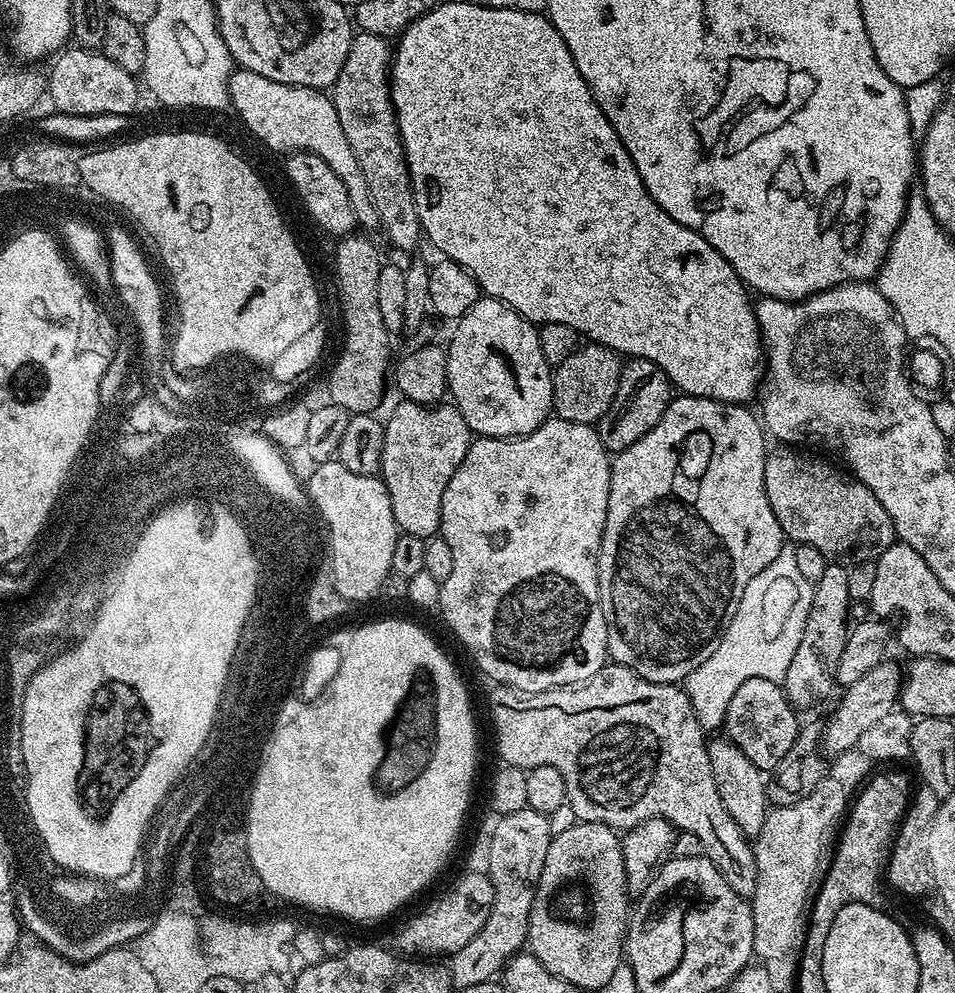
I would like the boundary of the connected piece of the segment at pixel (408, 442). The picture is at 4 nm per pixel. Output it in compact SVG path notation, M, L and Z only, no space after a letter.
M404 400L384 424L379 475L390 494L394 522L403 534L435 536L440 532L442 498L450 478L466 458L474 433L455 403L415 404Z

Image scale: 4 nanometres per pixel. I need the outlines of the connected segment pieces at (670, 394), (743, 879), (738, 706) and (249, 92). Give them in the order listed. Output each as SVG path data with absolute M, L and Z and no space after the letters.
M632 358L621 367L612 406L598 428L601 444L609 453L623 452L649 432L674 399L674 385L654 362Z
M605 666L592 677L591 680L583 681L575 686L563 688L551 688L549 692L523 692L512 688L508 684L491 685L488 692L488 712L492 715L492 728L496 731L496 748L505 765L513 768L537 768L538 766L554 766L558 774L562 774L562 782L566 782L567 804L572 807L572 815L577 821L589 824L606 824L613 830L627 830L635 824L641 824L653 818L663 818L672 823L672 827L682 832L693 832L702 838L704 856L711 860L712 865L726 878L730 890L734 894L751 898L758 882L758 870L756 869L756 854L750 845L749 837L743 836L738 826L730 818L730 814L724 808L720 795L716 793L716 781L712 778L712 768L708 764L708 754L703 743L696 741L696 732L692 729L693 713L686 703L683 691L679 692L676 684L655 684L644 680L630 669L623 666Z
M750 678L734 690L734 696L728 702L728 708L722 715L722 725L728 733L727 739L735 744L736 749L744 754L754 766L761 770L775 769L786 758L794 746L798 723L793 705L784 694L784 689L777 681L766 678Z
M236 70L232 73L232 78L228 82L228 98L231 107L236 107L236 112L240 115L240 120L261 140L264 144L269 144L272 148L288 148L287 150L303 150L312 152L338 178L342 178L342 186L346 186L346 194L350 194L350 206L354 206L354 214L361 225L368 228L376 228L377 214L374 202L371 200L370 189L366 184L365 175L358 166L358 161L354 158L354 153L350 150L350 145L346 140L346 135L342 132L342 125L338 114L335 113L335 106L331 99L323 91L314 88L297 88L294 84L283 84L274 82L270 78L262 78L262 74L254 74L247 70Z

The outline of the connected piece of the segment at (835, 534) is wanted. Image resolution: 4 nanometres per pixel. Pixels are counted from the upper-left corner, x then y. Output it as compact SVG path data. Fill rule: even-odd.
M780 446L777 452L769 451L764 457L764 489L778 522L781 533L808 548L817 548L824 556L830 556L836 562L868 562L885 552L888 547L897 543L896 527L886 514L882 502L874 498L874 494L866 485L855 478L844 480L843 471L835 472L828 464L820 460L811 460L808 456L799 456L799 451L788 446Z

